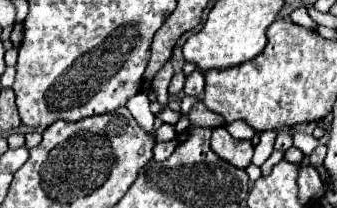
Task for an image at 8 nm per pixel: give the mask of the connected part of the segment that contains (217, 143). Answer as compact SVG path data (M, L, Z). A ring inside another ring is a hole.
M217 127L213 129L213 137L211 137L211 149L225 161L229 161L235 167L245 169L247 165L251 165L253 159L253 143L251 141L239 141L233 139L225 127Z

